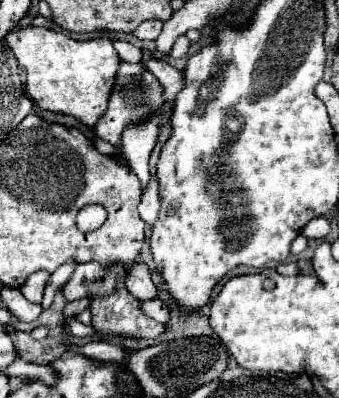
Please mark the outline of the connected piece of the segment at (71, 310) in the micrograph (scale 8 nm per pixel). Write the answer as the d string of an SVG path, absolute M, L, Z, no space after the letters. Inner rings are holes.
M79 298L79 300L73 300L73 302L71 302L71 304L67 304L67 308L65 308L65 316L79 314L79 312L83 312L89 304L91 304L91 300L89 300L89 298Z

